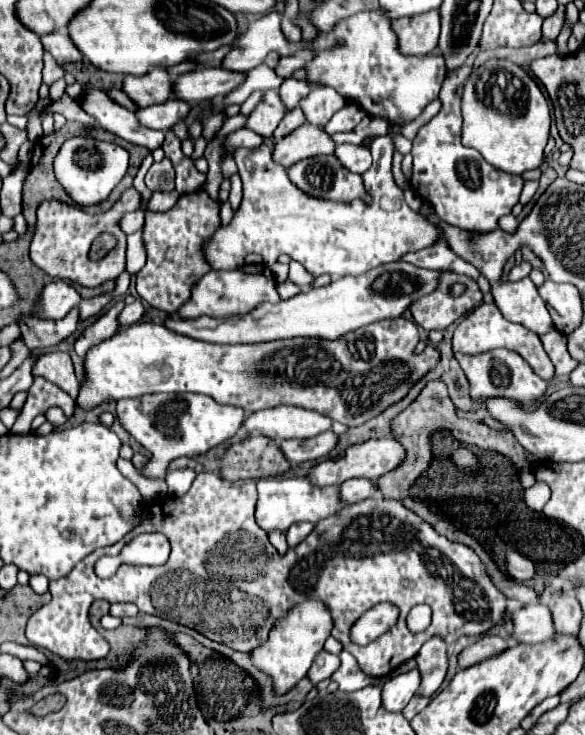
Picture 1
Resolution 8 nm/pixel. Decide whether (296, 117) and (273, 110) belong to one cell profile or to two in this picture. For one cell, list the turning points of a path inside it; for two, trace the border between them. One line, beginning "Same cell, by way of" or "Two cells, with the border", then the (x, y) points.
Two cells, with the border (272, 136), (275, 133), (277, 126), (279, 126), (281, 120), (283, 120), (285, 114), (288, 111)

